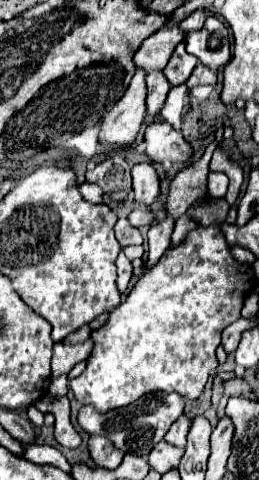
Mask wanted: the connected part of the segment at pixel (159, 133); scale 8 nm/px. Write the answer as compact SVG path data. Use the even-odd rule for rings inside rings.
M152 122L146 128L146 156L156 164L186 164L192 158L192 148L168 122Z

